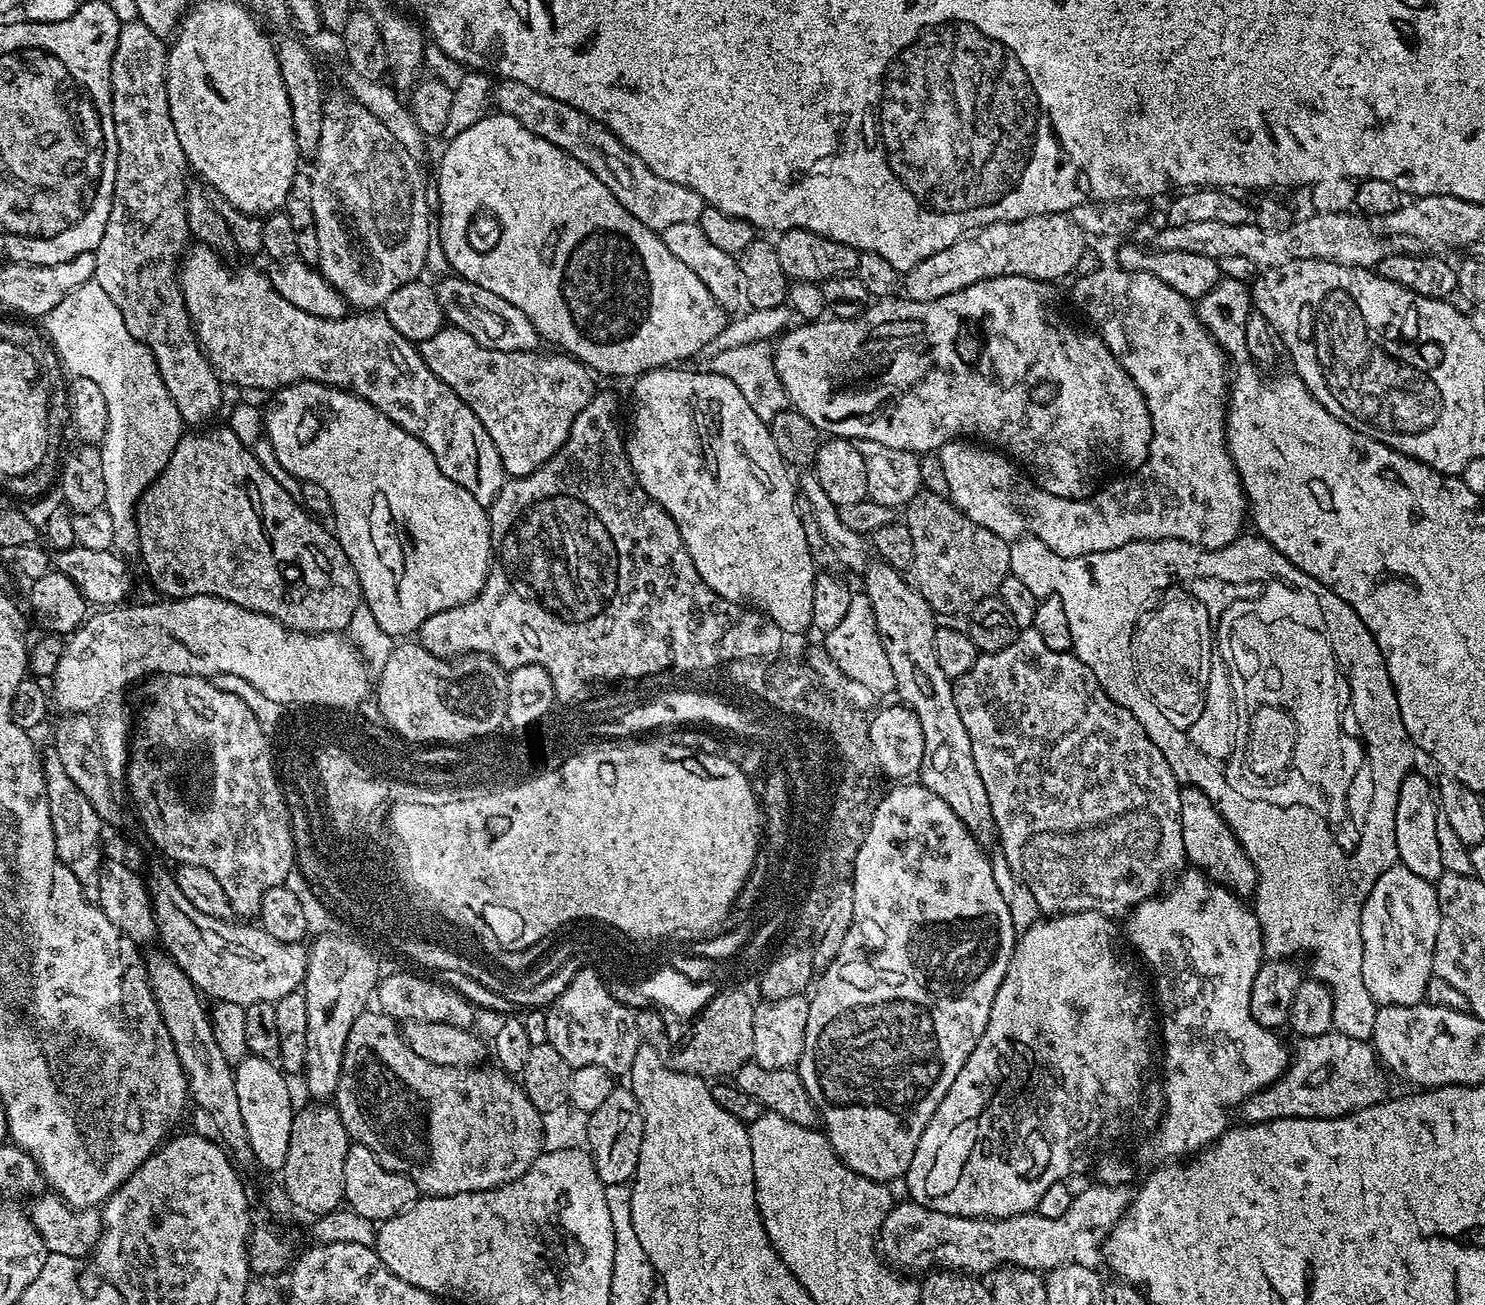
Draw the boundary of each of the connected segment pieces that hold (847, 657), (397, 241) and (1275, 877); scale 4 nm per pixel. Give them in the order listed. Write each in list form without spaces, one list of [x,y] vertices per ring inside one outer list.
[[[863,594],[853,595],[850,607],[834,630],[830,630],[822,640],[824,649],[830,658],[854,682],[862,682],[862,686],[869,687],[877,697],[895,693],[893,671],[890,662],[886,659],[886,650],[882,650],[882,642],[878,638],[878,628],[874,622],[872,604]]]
[[[336,96],[325,99],[324,113],[322,114],[322,132],[318,138],[318,150],[314,157],[316,169],[311,169],[312,178],[312,205],[314,206],[314,222],[318,230],[318,267],[322,275],[326,278],[326,282],[330,282],[330,286],[334,290],[338,290],[343,294],[344,299],[349,305],[356,310],[376,310],[381,307],[384,300],[390,297],[390,294],[406,283],[419,281],[425,271],[427,262],[427,243],[429,241],[428,223],[430,215],[428,215],[428,196],[424,193],[424,180],[420,177],[421,165],[414,159],[410,158],[410,154],[406,154],[406,146],[402,146],[402,142],[398,142],[398,138],[394,138],[394,134],[390,134],[390,130],[386,130],[386,126],[382,126],[382,122],[378,122],[378,118],[374,118],[374,114],[370,114],[370,110],[366,110],[352,98]]]
[[[1255,534],[1241,535],[1234,542],[1230,542],[1221,548],[1198,548],[1195,544],[1187,544],[1181,540],[1135,540],[1126,546],[1118,546],[1114,550],[1105,552],[1091,552],[1085,556],[1066,558],[1054,554],[1046,542],[1042,542],[1033,536],[1022,536],[1010,544],[1010,566],[1011,575],[1016,576],[1020,581],[1038,594],[1051,594],[1057,596],[1066,606],[1066,618],[1070,622],[1070,638],[1072,639],[1071,651],[1098,678],[1102,690],[1116,704],[1122,704],[1138,718],[1142,730],[1158,746],[1162,752],[1162,758],[1170,766],[1170,770],[1176,775],[1181,785],[1197,788],[1210,798],[1212,807],[1218,815],[1228,823],[1228,828],[1236,836],[1240,843],[1244,856],[1252,866],[1252,871],[1258,877],[1255,881],[1254,911],[1256,919],[1260,921],[1260,937],[1264,939],[1265,957],[1274,960],[1286,960],[1297,958],[1303,952],[1312,955],[1311,979],[1320,981],[1328,989],[1332,998],[1332,1027],[1342,1034],[1350,1034],[1350,1038],[1371,1041],[1374,1030],[1374,1018],[1378,1005],[1370,998],[1370,990],[1366,990],[1366,982],[1362,982],[1362,906],[1374,886],[1374,882],[1382,873],[1397,863],[1396,839],[1394,838],[1394,824],[1387,826],[1375,824],[1370,826],[1369,836],[1364,837],[1364,846],[1360,854],[1356,855],[1348,863],[1350,869],[1348,874],[1316,874],[1316,864],[1308,862],[1308,856],[1300,850],[1300,840],[1296,830],[1296,822],[1286,820],[1282,810],[1268,810],[1270,802],[1242,798],[1238,790],[1230,786],[1228,779],[1224,777],[1224,769],[1217,761],[1214,761],[1202,754],[1202,752],[1191,744],[1188,733],[1178,730],[1174,722],[1166,718],[1155,704],[1145,696],[1142,689],[1132,685],[1132,672],[1128,669],[1128,632],[1132,632],[1132,616],[1136,616],[1136,608],[1140,608],[1140,600],[1152,592],[1152,588],[1160,588],[1160,584],[1166,580],[1173,580],[1175,576],[1206,576],[1221,578],[1225,580],[1254,580],[1259,577],[1277,575],[1281,583],[1288,584],[1298,591],[1312,594],[1318,600],[1318,606],[1322,606],[1324,621],[1328,623],[1328,632],[1332,634],[1332,644],[1335,653],[1340,655],[1340,661],[1347,669],[1346,678],[1352,682],[1356,716],[1359,716],[1361,728],[1364,728],[1364,735],[1368,737],[1368,746],[1372,755],[1372,765],[1375,769],[1376,784],[1384,784],[1384,796],[1388,796],[1388,804],[1384,808],[1396,808],[1398,802],[1398,790],[1402,782],[1407,778],[1408,773],[1413,771],[1412,752],[1414,745],[1406,734],[1406,726],[1402,726],[1402,714],[1398,710],[1398,698],[1394,694],[1394,686],[1390,682],[1390,674],[1386,670],[1386,662],[1370,634],[1370,630],[1358,618],[1358,614],[1338,594],[1334,594],[1326,586],[1322,586],[1310,574],[1302,574],[1298,566],[1294,566],[1270,542],[1266,542],[1261,536]]]

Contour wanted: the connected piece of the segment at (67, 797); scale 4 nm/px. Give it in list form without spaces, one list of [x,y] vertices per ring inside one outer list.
[[[52,746],[43,749],[41,764],[46,780],[50,822],[54,829],[55,852],[59,860],[78,878],[86,898],[97,903],[100,868],[103,864],[102,833],[104,822],[94,810],[86,795],[70,779],[61,763],[57,750]]]

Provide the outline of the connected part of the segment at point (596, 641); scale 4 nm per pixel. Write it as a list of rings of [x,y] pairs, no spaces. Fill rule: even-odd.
[[[597,391],[592,401],[574,418],[564,445],[542,467],[531,472],[529,476],[505,479],[495,502],[487,509],[488,529],[492,532],[492,558],[484,588],[470,602],[457,608],[442,610],[438,614],[430,614],[430,618],[422,622],[418,642],[423,648],[430,650],[430,654],[434,654],[439,660],[446,660],[457,656],[467,656],[469,652],[477,652],[483,656],[491,656],[505,670],[527,664],[537,664],[542,666],[542,670],[546,670],[546,674],[550,674],[550,682],[554,684],[557,701],[563,702],[563,700],[578,699],[587,690],[588,684],[594,683],[595,685],[606,676],[619,676],[620,673],[635,675],[663,668],[668,664],[693,668],[697,665],[713,664],[724,657],[732,656],[744,660],[772,658],[781,651],[779,648],[786,640],[786,633],[769,616],[714,594],[714,590],[710,590],[710,586],[702,582],[682,542],[682,534],[678,526],[674,526],[674,518],[670,518],[670,514],[666,514],[666,510],[662,510],[658,502],[651,500],[646,490],[642,490],[642,486],[636,481],[636,476],[628,461],[625,437],[622,432],[620,436],[620,428],[616,425],[615,412],[615,394]]]

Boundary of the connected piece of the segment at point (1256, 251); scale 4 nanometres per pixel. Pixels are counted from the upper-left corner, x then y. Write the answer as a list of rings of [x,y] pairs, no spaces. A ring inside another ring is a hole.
[[[1343,212],[1325,216],[1308,214],[1305,220],[1293,219],[1286,230],[1262,230],[1255,222],[1238,226],[1229,226],[1227,222],[1190,222],[1186,226],[1168,224],[1157,234],[1155,247],[1162,252],[1202,254],[1202,258],[1214,261],[1223,257],[1247,257],[1261,269],[1306,258],[1375,269],[1386,254],[1386,247],[1367,223],[1371,224],[1363,215]]]

